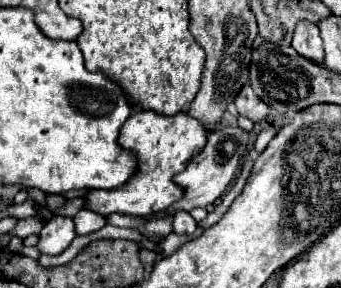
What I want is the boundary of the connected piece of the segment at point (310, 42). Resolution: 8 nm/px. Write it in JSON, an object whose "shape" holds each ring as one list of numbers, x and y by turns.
{"shape":[[298,22,298,28,294,30,292,48,298,50,298,54,306,56,306,60,314,60,316,64,324,62,324,50,322,50,322,38,318,32,318,26,312,22]]}

